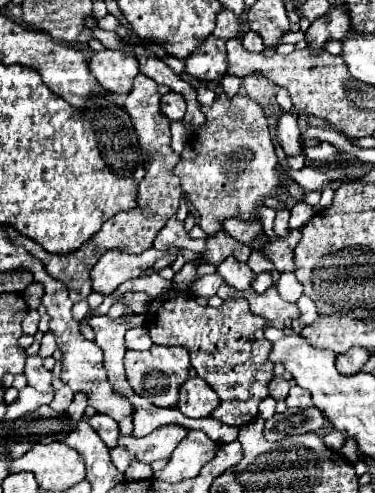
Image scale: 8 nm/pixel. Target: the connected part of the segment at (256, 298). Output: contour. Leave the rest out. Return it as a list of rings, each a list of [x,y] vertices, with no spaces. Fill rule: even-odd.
[[[248,288],[244,292],[238,292],[238,296],[246,298],[250,302],[250,310],[268,322],[290,320],[290,316],[282,316],[282,304],[286,304],[286,300],[282,300],[274,288],[268,288],[264,294],[256,294],[252,288]]]

